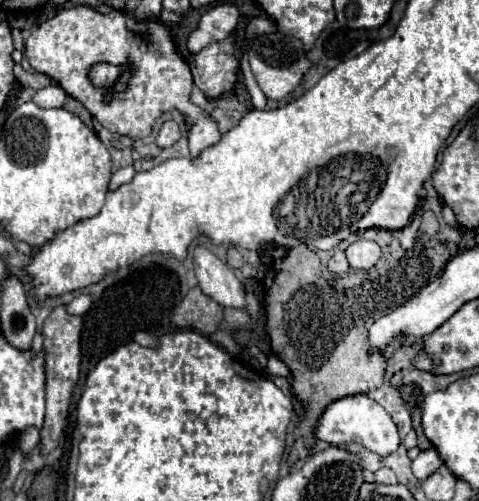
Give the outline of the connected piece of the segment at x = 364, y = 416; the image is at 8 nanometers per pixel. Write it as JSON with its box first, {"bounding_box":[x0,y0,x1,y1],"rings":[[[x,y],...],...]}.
{"bounding_box":[315,396,401,456],"rings":[[[347,396],[341,400],[335,400],[319,418],[319,424],[315,428],[315,436],[319,440],[331,442],[331,444],[347,444],[347,442],[357,442],[363,448],[377,452],[379,456],[387,456],[393,454],[397,450],[397,446],[401,444],[399,432],[395,422],[391,420],[389,412],[377,404],[375,400],[371,400],[369,396]]]}

